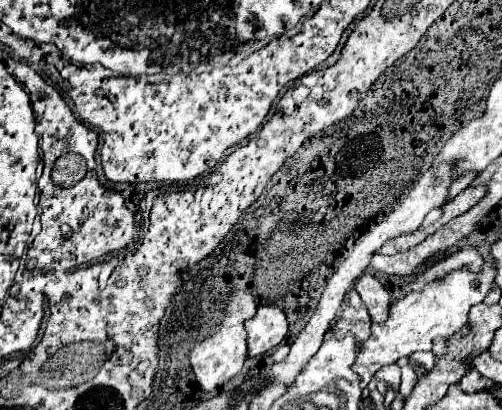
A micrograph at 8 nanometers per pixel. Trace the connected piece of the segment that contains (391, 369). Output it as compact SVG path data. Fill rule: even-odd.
M398 363L386 365L384 367L384 373L386 373L384 377L388 377L388 383L394 389L394 393L398 393L398 385L400 385L400 367L398 367Z

